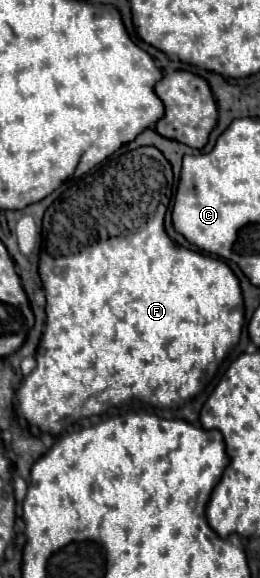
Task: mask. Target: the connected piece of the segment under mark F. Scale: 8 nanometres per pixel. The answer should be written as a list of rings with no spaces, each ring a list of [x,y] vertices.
[[[142,146],[142,148],[136,148],[136,150],[130,150],[130,152],[124,152],[120,156],[112,156],[108,158],[106,162],[102,162],[100,166],[96,166],[94,170],[90,170],[88,174],[84,174],[82,178],[78,178],[70,188],[66,188],[54,202],[52,206],[48,206],[46,214],[44,214],[44,224],[42,224],[42,250],[40,250],[40,258],[38,258],[38,274],[40,274],[40,280],[42,280],[42,288],[46,292],[46,328],[44,328],[44,334],[42,334],[42,340],[38,344],[38,352],[36,352],[36,368],[32,370],[30,376],[26,376],[16,392],[16,416],[24,418],[28,422],[28,426],[34,426],[38,428],[42,434],[54,434],[52,438],[56,438],[60,432],[64,432],[66,428],[70,428],[72,424],[76,424],[78,420],[82,418],[88,418],[88,416],[100,416],[104,414],[108,408],[116,408],[116,406],[122,406],[122,404],[130,404],[130,398],[132,400],[138,400],[142,404],[150,404],[152,408],[178,408],[182,402],[186,402],[186,398],[192,398],[200,388],[204,388],[204,384],[208,384],[212,380],[212,376],[216,374],[218,370],[218,364],[224,360],[226,352],[238,344],[240,340],[240,332],[242,332],[242,322],[244,322],[244,304],[242,304],[242,292],[240,292],[240,284],[238,284],[238,278],[234,276],[234,272],[228,268],[228,264],[224,264],[222,260],[218,258],[212,258],[212,256],[204,256],[200,252],[192,252],[192,250],[186,250],[186,248],[178,248],[174,246],[174,242],[168,238],[168,234],[164,232],[164,214],[168,210],[168,204],[170,204],[170,198],[172,198],[172,168],[170,164],[166,162],[166,158],[152,146]]]

